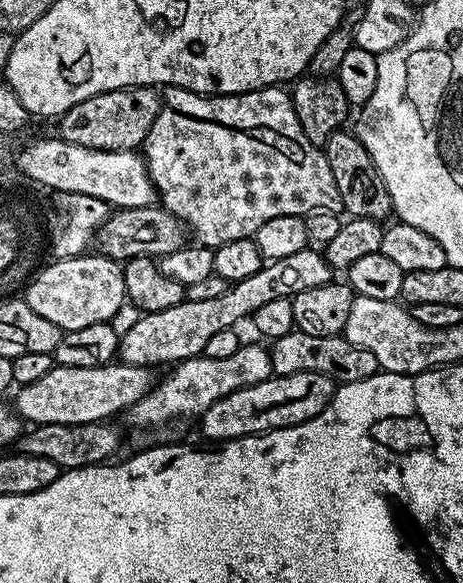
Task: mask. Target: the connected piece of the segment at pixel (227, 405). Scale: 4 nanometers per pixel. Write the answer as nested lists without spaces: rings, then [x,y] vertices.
[[[314,371],[281,377],[273,375],[262,383],[254,383],[219,397],[206,412],[200,414],[198,424],[212,443],[233,441],[235,437],[255,437],[258,433],[268,433],[272,429],[301,425],[314,419],[328,406],[336,393],[336,386],[337,382],[331,377]]]

